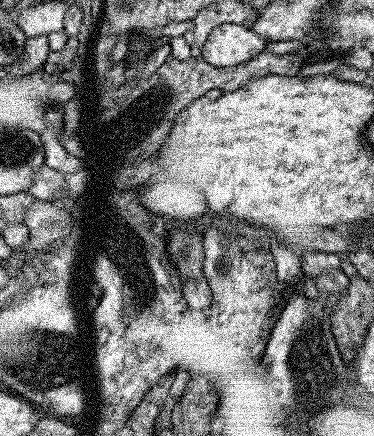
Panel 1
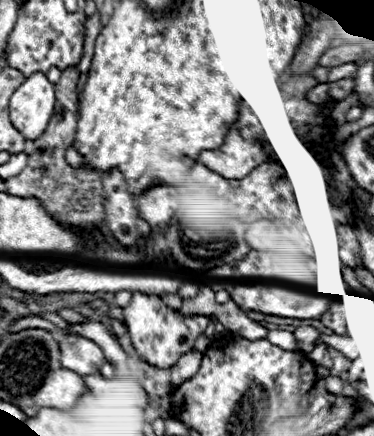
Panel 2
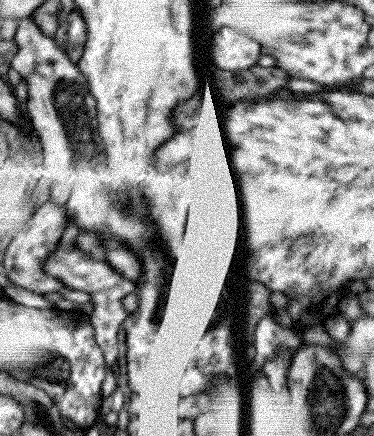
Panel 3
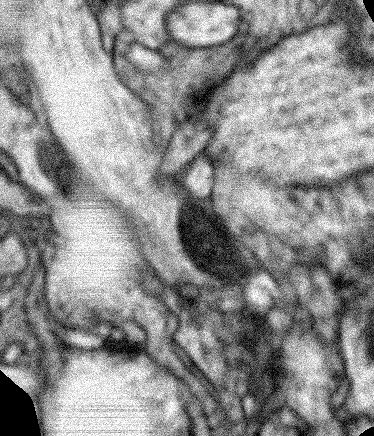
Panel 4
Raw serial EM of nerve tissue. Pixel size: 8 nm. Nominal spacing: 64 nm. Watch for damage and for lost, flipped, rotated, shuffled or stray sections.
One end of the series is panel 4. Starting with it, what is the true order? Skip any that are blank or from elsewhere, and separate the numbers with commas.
4, 3, 2, 1

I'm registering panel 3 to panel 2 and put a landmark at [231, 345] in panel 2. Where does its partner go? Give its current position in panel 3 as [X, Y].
[83, 328]

